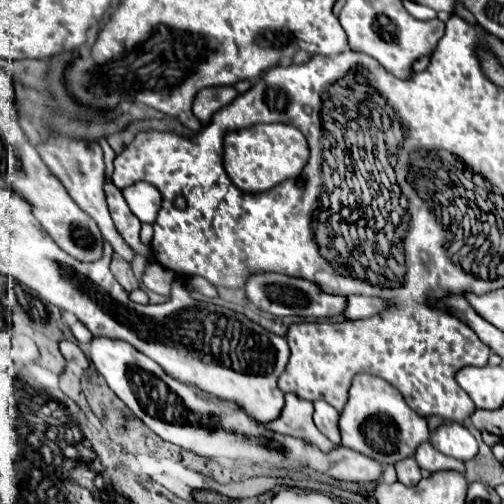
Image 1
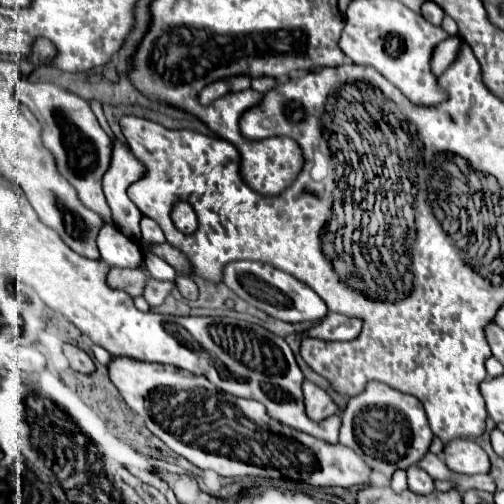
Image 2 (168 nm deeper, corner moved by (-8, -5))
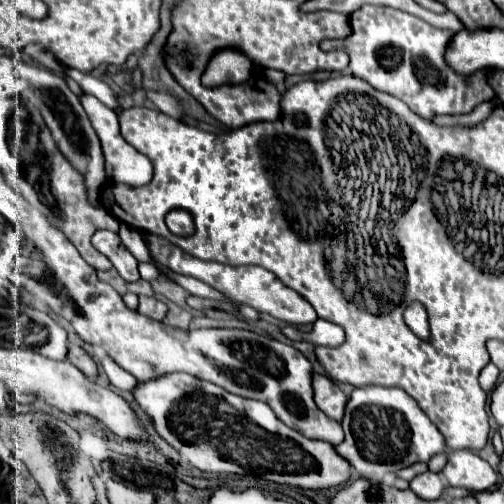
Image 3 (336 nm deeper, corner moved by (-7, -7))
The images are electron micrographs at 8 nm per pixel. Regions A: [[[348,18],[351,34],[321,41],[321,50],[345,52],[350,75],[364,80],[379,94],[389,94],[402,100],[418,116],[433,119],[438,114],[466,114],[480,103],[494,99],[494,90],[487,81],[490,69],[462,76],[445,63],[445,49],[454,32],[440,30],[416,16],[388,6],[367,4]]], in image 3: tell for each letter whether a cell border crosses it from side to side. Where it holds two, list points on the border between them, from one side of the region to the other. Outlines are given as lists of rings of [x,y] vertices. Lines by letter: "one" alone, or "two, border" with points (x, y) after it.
A: one

